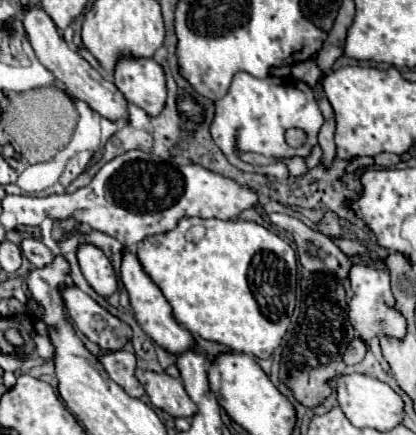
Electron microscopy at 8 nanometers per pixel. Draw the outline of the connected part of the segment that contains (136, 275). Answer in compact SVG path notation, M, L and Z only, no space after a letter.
M129 248L123 250L121 282L123 282L125 290L129 292L129 300L131 300L133 312L135 312L135 320L139 322L139 326L143 328L143 332L153 338L153 342L157 342L159 346L163 346L163 348L165 348L167 352L171 352L171 354L181 354L181 352L185 352L185 350L195 348L191 332L177 324L177 320L175 320L175 316L173 316L173 312L171 312L169 302L165 300L165 296L161 294L161 290L157 288L157 284L153 284L153 280L149 278L149 274L143 270L143 266L141 266L137 254L131 252Z

